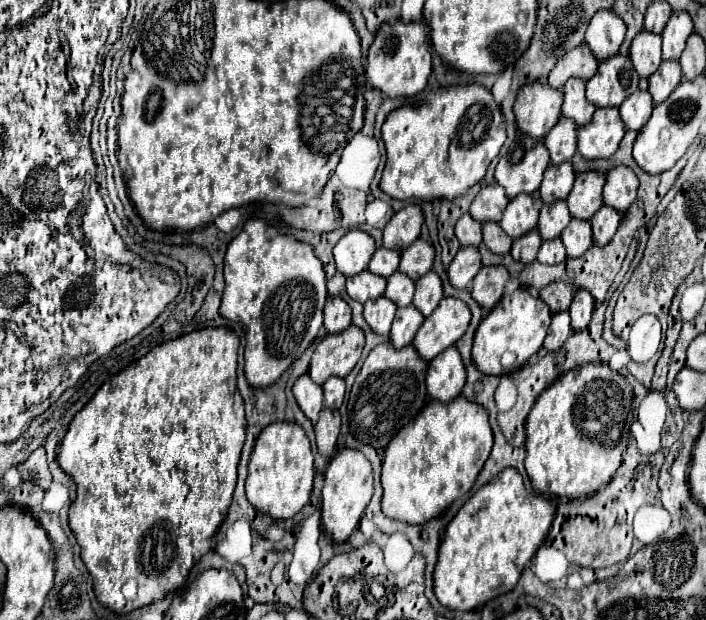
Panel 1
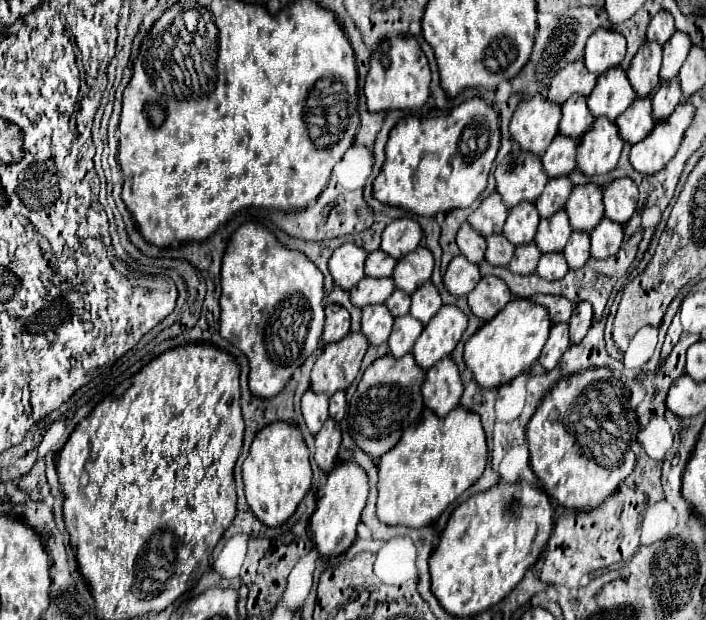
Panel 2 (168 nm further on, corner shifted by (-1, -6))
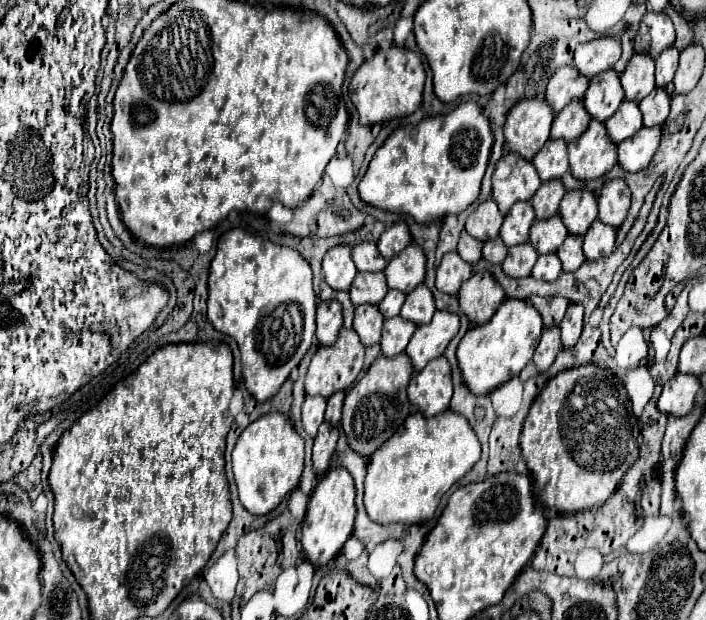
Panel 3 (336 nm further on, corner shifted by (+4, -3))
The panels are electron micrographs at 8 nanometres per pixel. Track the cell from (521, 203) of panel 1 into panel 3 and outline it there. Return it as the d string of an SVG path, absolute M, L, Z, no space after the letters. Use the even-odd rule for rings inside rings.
M530 202L524 204L514 204L510 212L504 216L504 224L500 228L500 238L506 246L516 246L528 242L530 236L530 226L534 222L534 210Z

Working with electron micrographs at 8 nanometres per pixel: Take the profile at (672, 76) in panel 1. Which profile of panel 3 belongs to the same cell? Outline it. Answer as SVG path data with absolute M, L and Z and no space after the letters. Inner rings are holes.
M656 88L640 102L640 112L644 118L644 126L658 126L670 114L670 96L664 88Z

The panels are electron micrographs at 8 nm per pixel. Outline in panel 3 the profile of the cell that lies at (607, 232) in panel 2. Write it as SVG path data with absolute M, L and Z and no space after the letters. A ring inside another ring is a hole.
M596 220L586 236L584 236L584 256L588 260L598 260L608 256L616 244L616 228L608 228L608 224Z

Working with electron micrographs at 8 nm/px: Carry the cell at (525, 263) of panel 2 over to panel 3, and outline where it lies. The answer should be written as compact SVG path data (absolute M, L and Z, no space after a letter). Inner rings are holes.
M530 242L520 244L520 246L512 246L512 248L508 248L508 256L502 262L504 274L508 274L512 278L530 276L532 268L536 264L536 258L538 258L538 252L532 248Z

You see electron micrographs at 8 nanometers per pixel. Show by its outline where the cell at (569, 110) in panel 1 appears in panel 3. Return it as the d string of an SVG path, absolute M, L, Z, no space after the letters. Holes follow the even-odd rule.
M572 100L570 104L566 104L562 108L560 114L556 114L556 118L552 122L552 138L562 138L562 140L570 142L588 128L590 120L592 118L588 116L586 108L582 106L582 100Z

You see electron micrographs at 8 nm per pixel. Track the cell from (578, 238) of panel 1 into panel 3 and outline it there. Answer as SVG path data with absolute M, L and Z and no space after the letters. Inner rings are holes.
M570 234L564 240L564 244L558 248L556 254L562 260L562 270L564 272L572 272L572 270L580 268L580 264L586 260L584 252L582 252L582 236Z

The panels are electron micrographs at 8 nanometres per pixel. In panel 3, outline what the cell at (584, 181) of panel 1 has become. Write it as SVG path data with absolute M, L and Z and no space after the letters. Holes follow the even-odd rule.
M568 190L560 202L560 218L570 234L584 236L598 216L596 196L590 190Z

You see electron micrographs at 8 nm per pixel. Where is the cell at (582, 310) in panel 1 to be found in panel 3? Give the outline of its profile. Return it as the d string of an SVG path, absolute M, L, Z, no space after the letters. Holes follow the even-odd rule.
M570 304L566 310L564 320L560 322L560 330L562 330L562 344L566 348L574 346L582 334L582 326L584 326L584 308L582 304Z

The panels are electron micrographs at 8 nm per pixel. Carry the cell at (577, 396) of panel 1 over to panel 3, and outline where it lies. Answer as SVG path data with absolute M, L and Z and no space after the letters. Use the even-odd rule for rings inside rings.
M594 364L558 372L534 400L522 428L520 448L534 482L536 496L558 512L580 512L604 504L616 490L620 478L638 458L640 424L632 412L632 402L624 384L610 370L600 370Z

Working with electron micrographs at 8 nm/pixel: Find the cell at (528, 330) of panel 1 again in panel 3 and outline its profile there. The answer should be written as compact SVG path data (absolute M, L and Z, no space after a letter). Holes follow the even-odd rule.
M508 298L490 322L474 326L458 344L458 364L464 376L466 386L474 394L488 394L506 380L520 374L520 370L532 360L532 354L542 336L542 318L540 312L528 300Z

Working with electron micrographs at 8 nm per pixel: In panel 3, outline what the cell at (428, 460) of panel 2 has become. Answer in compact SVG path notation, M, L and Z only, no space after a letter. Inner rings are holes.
M452 410L426 418L414 412L404 428L372 454L364 482L364 506L378 524L418 524L434 516L442 496L480 460L480 442L468 420Z

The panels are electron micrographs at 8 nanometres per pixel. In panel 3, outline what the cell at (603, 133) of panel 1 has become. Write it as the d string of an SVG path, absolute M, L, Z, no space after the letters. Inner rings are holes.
M592 120L578 140L568 142L570 172L578 180L594 180L604 176L616 160L616 144L610 140L606 126Z

